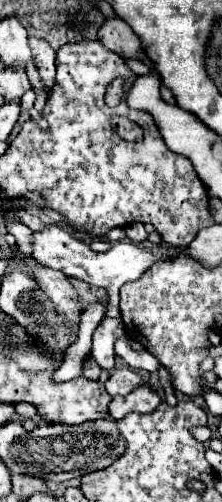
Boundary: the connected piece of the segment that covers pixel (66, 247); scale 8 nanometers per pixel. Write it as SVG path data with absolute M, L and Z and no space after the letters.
M45 225L41 231L33 233L33 259L41 261L41 265L45 265L45 267L51 267L51 269L65 273L67 277L77 277L77 279L83 279L91 285L103 287L109 295L109 301L111 301L111 311L107 311L109 317L119 317L117 293L123 283L137 281L137 279L141 279L141 275L147 269L151 269L151 265L163 263L167 259L177 259L179 255L185 255L185 247L175 249L171 245L157 245L153 249L147 249L147 247L135 245L131 241L119 241L109 251L95 253L89 249L87 243L83 243L73 233L57 227L57 225Z

